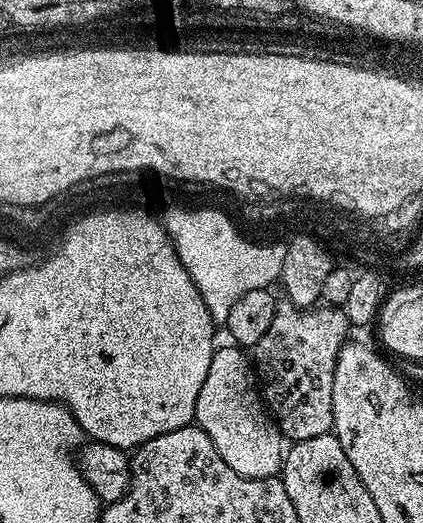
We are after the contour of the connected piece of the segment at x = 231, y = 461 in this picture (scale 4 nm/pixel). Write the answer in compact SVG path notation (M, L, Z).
M227 346L213 350L202 393L198 393L195 422L214 441L214 449L222 453L222 461L234 473L251 479L271 479L281 474L286 439L265 406L253 360L239 346Z

